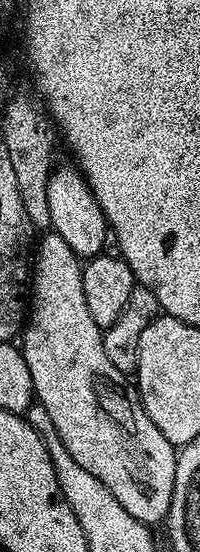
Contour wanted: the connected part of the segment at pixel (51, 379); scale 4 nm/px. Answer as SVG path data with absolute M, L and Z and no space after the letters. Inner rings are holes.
M47 232L42 236L33 254L29 313L26 328L21 334L21 351L33 382L34 397L43 406L42 413L52 419L65 450L89 474L108 486L109 492L133 518L148 526L162 525L167 519L173 498L177 474L176 445L171 444L169 438L157 430L157 426L153 426L153 418L149 418L140 402L138 387L126 373L113 365L105 353L103 330L90 317L85 303L80 257L60 235Z

